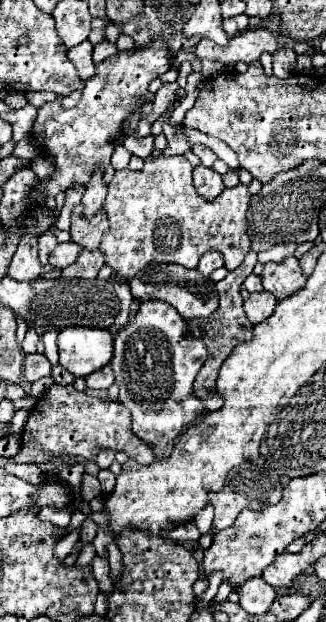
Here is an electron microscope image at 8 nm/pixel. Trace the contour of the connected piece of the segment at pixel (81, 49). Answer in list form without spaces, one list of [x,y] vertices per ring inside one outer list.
[[[85,40],[79,46],[67,50],[67,56],[75,64],[81,80],[89,80],[95,74],[95,66],[93,66],[93,60],[91,60],[91,52],[93,52],[93,46],[91,46],[89,40]]]

